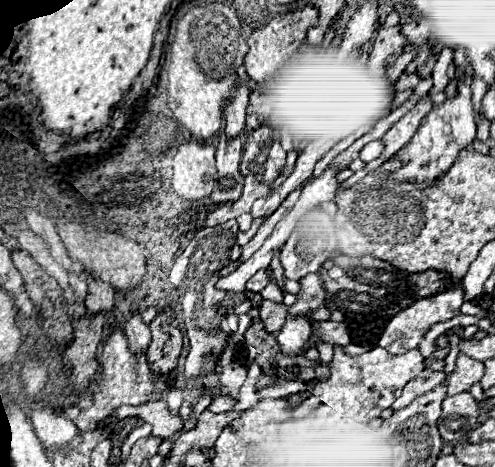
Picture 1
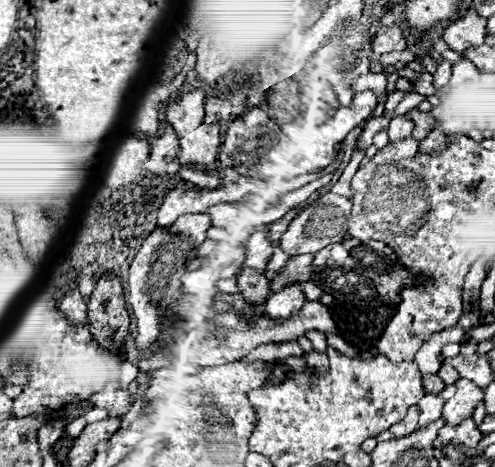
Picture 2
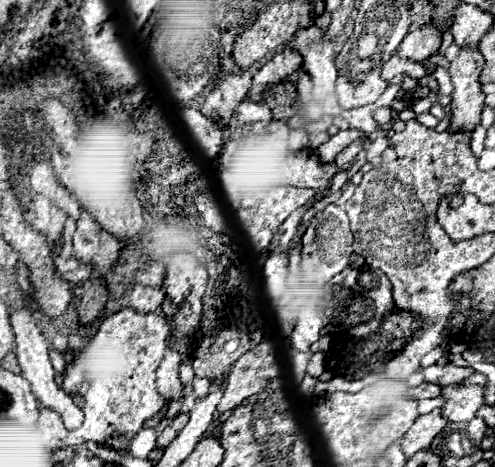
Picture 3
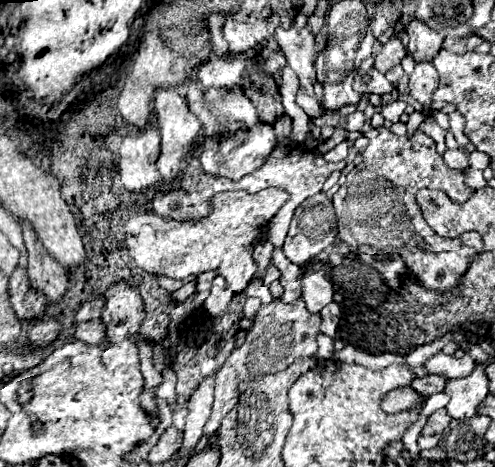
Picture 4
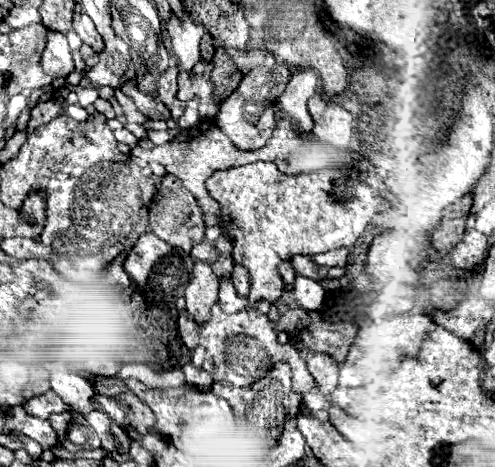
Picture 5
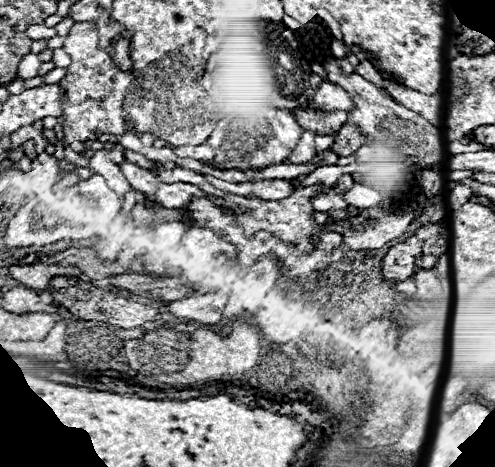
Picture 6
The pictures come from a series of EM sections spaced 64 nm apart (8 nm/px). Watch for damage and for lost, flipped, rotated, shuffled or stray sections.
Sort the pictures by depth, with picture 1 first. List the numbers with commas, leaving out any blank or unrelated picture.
1, 2, 6, 3, 4, 5

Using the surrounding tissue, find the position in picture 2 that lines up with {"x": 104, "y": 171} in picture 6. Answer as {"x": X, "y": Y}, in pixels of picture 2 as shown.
{"x": 369, "y": 84}

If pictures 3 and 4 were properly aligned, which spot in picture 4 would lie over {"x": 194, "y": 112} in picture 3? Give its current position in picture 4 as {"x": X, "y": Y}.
{"x": 179, "y": 106}

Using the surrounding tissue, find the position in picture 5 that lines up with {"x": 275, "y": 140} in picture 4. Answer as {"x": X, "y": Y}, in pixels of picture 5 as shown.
{"x": 213, "y": 125}

